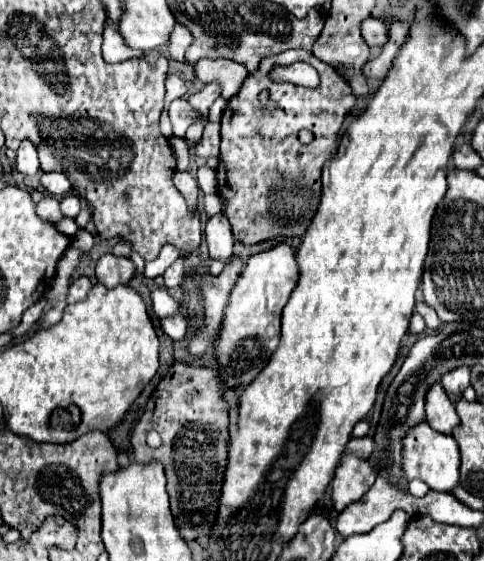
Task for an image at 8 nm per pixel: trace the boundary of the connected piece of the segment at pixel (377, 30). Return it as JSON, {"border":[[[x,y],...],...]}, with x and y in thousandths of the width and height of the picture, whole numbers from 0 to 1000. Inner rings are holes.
{"border":[[[760,30],[748,37],[748,66],[769,87],[789,87],[798,80],[798,48],[785,34]]]}

